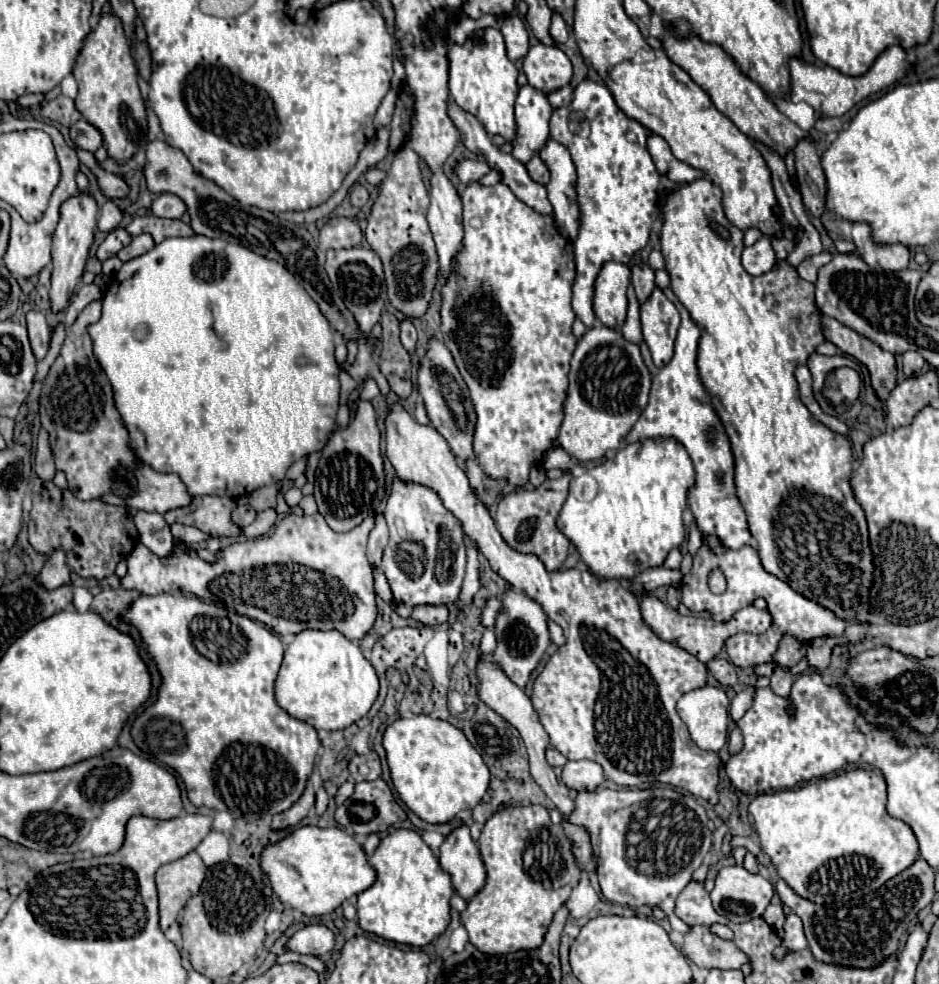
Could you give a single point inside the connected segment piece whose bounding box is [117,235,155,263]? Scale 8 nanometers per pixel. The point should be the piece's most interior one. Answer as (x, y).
(141, 244)

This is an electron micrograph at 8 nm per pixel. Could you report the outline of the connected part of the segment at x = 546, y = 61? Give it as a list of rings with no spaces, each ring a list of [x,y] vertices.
[[[537,43],[529,49],[527,57],[523,59],[523,71],[529,83],[545,93],[551,89],[561,89],[573,75],[567,55],[557,45],[543,43]]]

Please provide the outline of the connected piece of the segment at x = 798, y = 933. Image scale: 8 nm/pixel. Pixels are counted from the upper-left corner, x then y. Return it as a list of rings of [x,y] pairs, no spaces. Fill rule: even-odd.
[[[789,913],[785,919],[785,937],[779,949],[775,949],[775,959],[781,961],[787,953],[795,953],[799,949],[807,949],[807,939],[803,935],[803,925],[795,913]]]

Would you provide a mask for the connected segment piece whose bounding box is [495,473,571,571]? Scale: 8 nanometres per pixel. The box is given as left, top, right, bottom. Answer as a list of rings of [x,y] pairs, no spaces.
[[[563,473],[563,477],[559,477],[555,481],[547,479],[545,491],[541,491],[541,489],[513,491],[513,493],[505,495],[497,505],[497,517],[495,517],[497,529],[503,535],[503,539],[507,541],[507,545],[513,547],[515,551],[537,555],[549,571],[559,569],[569,553],[569,539],[555,525],[561,505],[567,499],[569,481],[571,481],[571,473]]]

